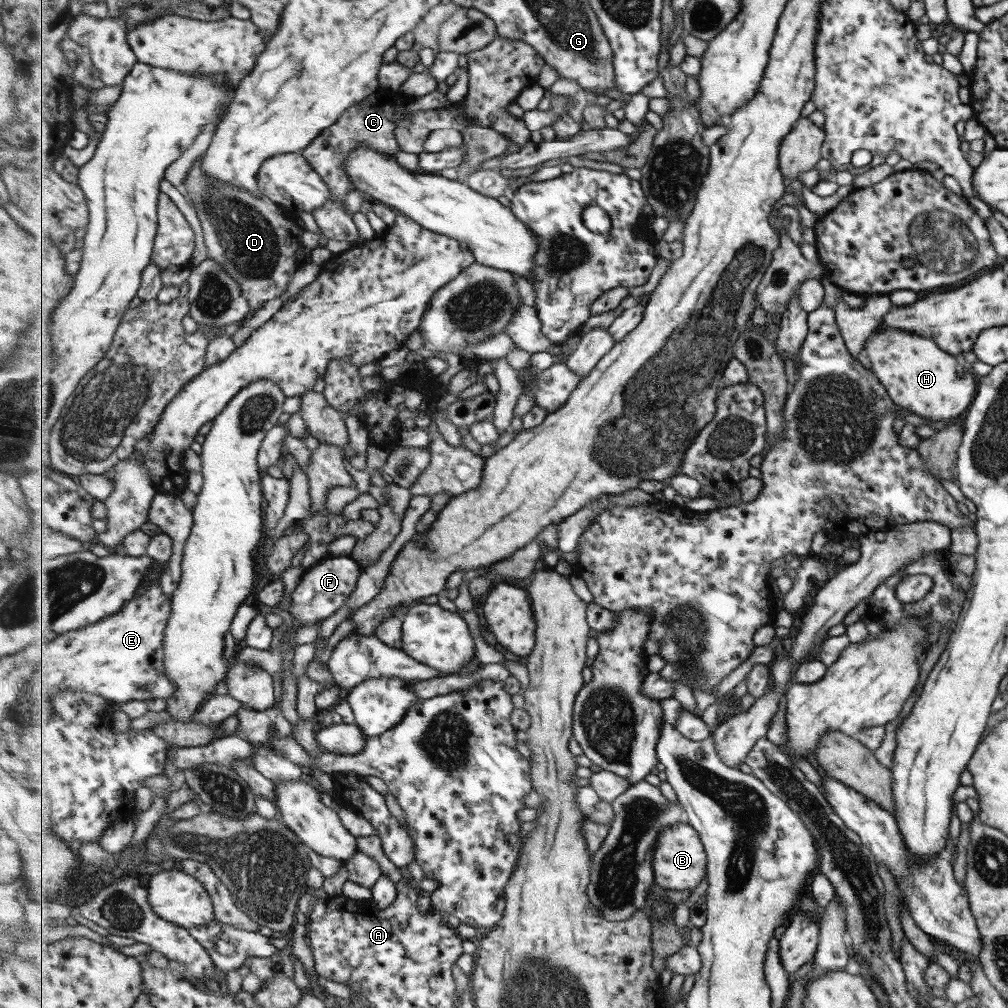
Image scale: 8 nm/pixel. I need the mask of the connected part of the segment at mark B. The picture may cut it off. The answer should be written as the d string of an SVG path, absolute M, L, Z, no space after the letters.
M688 822L673 824L669 828L665 826L665 829L653 856L655 882L666 889L695 890L708 878L707 851L702 838Z

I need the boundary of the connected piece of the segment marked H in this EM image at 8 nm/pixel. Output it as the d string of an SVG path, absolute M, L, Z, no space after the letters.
M882 325L881 330L874 329L867 336L862 352L867 353L872 374L893 404L927 419L936 428L963 414L975 396L976 376L959 358L942 352L929 338Z

